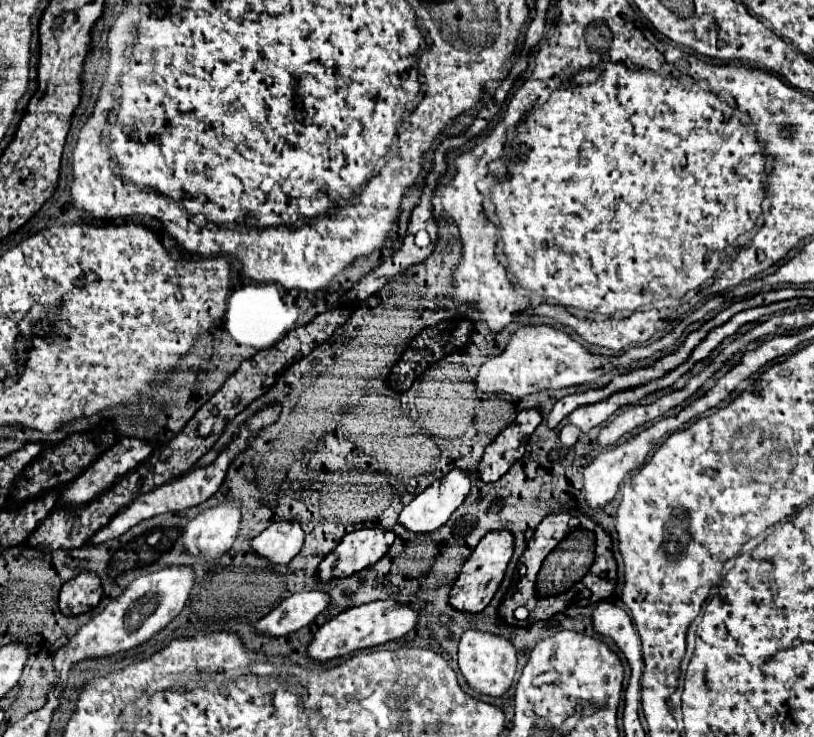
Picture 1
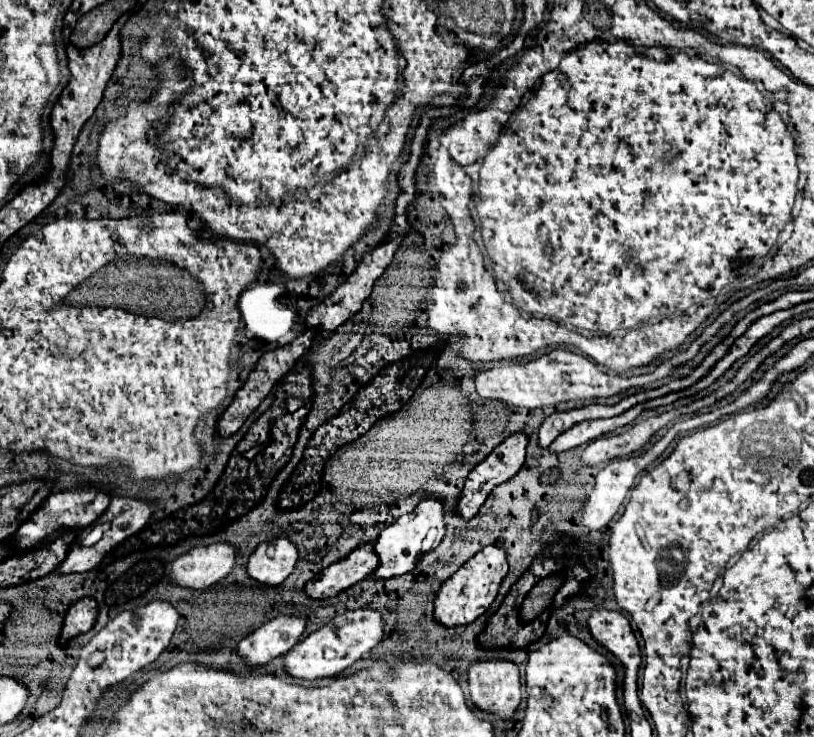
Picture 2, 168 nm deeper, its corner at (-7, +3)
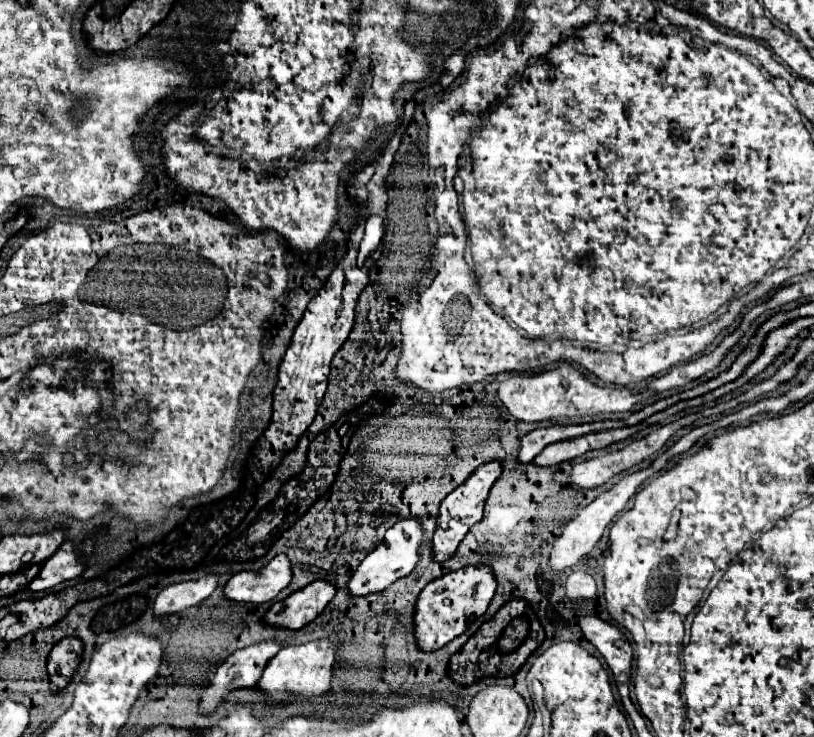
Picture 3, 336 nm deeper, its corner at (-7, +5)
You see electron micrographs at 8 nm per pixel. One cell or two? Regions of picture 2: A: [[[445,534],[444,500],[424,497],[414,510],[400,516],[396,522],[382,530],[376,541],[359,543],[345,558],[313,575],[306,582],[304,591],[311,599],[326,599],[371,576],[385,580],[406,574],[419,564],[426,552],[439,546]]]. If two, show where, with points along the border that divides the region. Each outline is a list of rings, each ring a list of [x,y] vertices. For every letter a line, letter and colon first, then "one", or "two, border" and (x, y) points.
A: two, border (374, 542), (373, 549), (378, 558), (378, 564), (373, 571), (373, 575)

